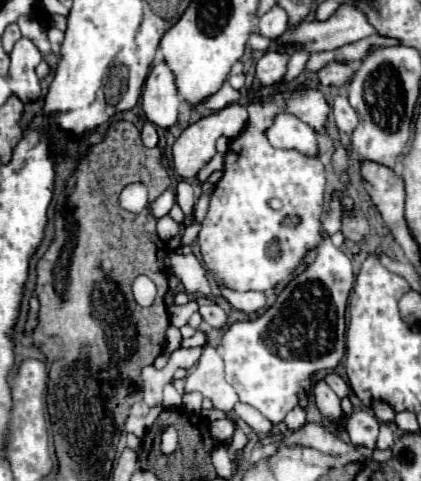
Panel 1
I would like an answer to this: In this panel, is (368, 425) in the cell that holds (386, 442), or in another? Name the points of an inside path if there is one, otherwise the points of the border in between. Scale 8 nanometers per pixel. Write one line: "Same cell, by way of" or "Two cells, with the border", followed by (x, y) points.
Two cells, with the border (374, 449), (375, 442), (377, 441), (379, 435), (380, 423)

